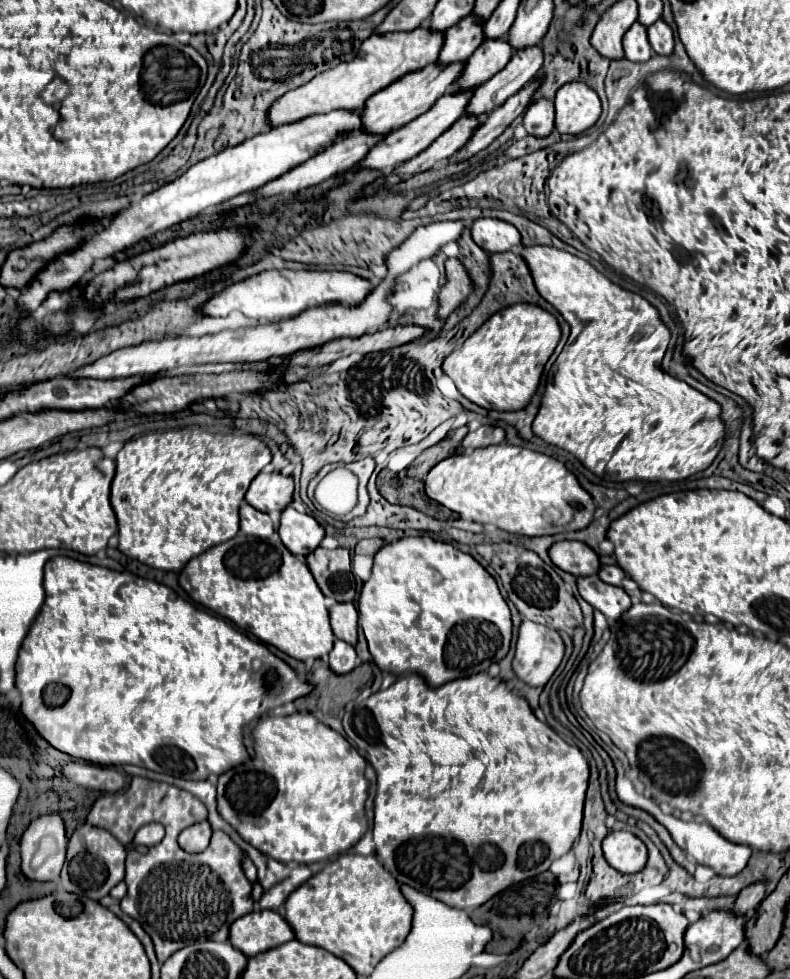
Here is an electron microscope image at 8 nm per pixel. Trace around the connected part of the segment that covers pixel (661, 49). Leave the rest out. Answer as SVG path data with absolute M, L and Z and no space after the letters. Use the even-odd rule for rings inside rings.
M658 20L652 24L652 28L648 28L648 40L652 50L660 56L670 56L674 52L672 28L664 20Z

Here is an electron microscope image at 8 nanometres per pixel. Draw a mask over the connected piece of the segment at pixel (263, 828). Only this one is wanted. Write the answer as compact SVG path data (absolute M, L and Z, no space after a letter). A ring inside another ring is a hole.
M290 714L280 718L260 718L254 736L254 758L218 776L216 802L220 816L240 834L242 840L284 864L312 864L344 854L368 830L364 802L368 782L364 778L366 760L338 732L322 724L312 714Z

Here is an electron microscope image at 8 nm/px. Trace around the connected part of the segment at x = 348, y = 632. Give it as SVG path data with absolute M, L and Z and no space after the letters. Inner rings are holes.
M334 604L328 608L330 626L336 638L356 646L358 640L358 612L354 604Z

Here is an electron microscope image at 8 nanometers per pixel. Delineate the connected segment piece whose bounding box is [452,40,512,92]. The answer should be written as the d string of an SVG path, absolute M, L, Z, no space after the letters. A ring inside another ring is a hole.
M486 40L466 62L464 72L460 74L460 80L456 80L452 92L478 88L480 84L488 82L494 74L498 74L510 58L512 48L506 40Z

